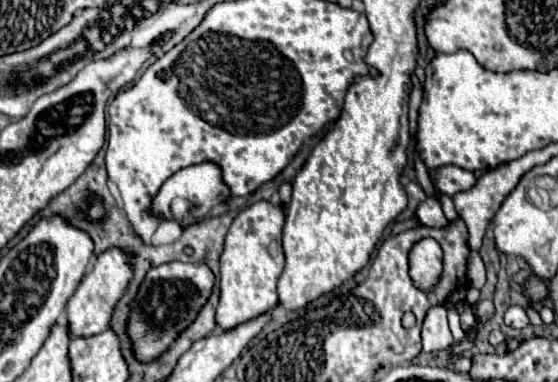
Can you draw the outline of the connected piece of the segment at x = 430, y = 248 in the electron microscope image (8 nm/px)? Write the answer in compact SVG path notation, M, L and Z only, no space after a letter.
M424 238L410 252L410 276L422 290L430 290L443 268L443 252L436 240Z

